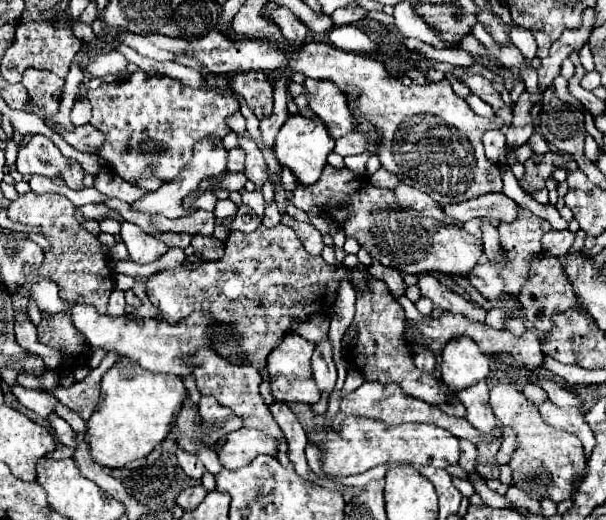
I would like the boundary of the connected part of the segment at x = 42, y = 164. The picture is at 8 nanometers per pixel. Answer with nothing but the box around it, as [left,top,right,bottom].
[16,136,84,190]

